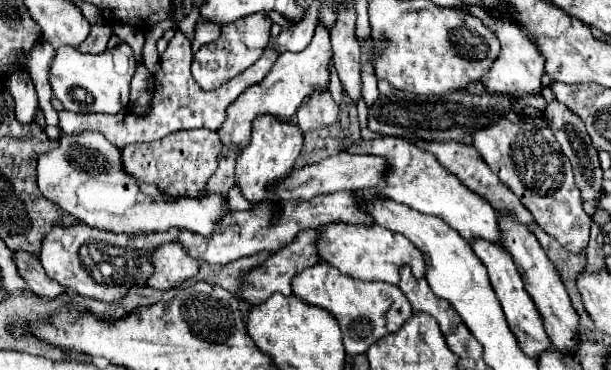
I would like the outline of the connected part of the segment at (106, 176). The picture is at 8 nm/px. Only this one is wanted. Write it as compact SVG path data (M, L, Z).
M86 130L86 134L62 134L56 148L38 156L38 188L46 200L82 224L116 234L150 234L178 228L210 236L228 212L228 200L220 194L174 198L162 194L154 184L130 178L126 170L122 170L120 148L94 130Z

